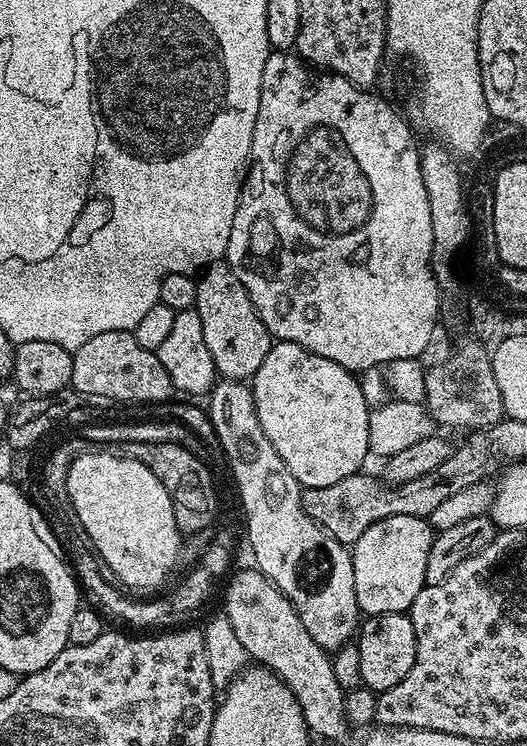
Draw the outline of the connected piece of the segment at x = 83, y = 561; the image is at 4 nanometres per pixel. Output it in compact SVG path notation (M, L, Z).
M54 486L44 488L44 500L40 500L35 507L38 509L39 515L40 513L44 515L44 520L48 523L49 530L52 531L53 537L51 536L51 539L55 541L59 551L66 557L67 563L70 565L81 589L87 595L89 592L97 600L95 603L109 617L111 617L110 615L117 616L118 619L125 620L128 624L137 624L140 627L137 629L140 630L160 630L165 626L175 625L177 622L180 622L175 622L175 620L180 620L183 616L188 616L191 612L198 611L203 606L204 599L208 596L208 591L215 586L216 580L221 579L220 581L223 581L229 575L230 567L228 568L228 563L231 562L232 555L236 552L236 544L232 540L216 540L201 554L200 564L194 565L189 570L188 577L165 600L131 600L130 597L123 596L123 594L128 594L121 591L102 571L101 565L98 563L97 553L93 549L92 542L89 540L86 530L78 518L78 514L69 510L67 505L62 504L62 506L59 506L56 495Z

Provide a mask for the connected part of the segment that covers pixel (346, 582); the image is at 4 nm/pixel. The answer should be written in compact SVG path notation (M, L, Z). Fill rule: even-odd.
M217 379L216 387L207 397L206 411L218 434L220 452L228 459L228 468L236 479L237 490L240 491L240 504L244 507L244 520L248 523L248 544L252 547L253 558L256 559L253 560L255 567L266 578L270 578L270 582L274 582L274 586L278 586L282 594L288 596L298 618L302 618L302 626L306 626L310 638L314 638L314 642L318 642L318 646L322 646L329 654L338 651L357 635L362 623L358 598L354 594L351 551L312 521L306 510L302 510L302 485L294 478L294 474L290 474L286 462L282 462L270 438L266 438L266 430L262 430L262 422L258 422L251 387L245 381Z

